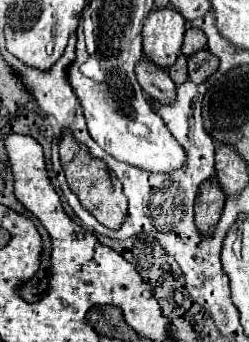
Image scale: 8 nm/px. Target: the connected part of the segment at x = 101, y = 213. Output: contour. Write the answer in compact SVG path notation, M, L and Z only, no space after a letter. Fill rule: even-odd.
M68 128L62 132L58 148L60 148L60 162L64 168L66 180L68 180L70 188L76 192L80 204L88 212L92 212L100 224L104 224L112 230L118 230L128 212L128 204L126 204L126 196L122 192L120 180L108 170L108 166L100 158L94 158L90 154L90 150L84 144L80 144Z

